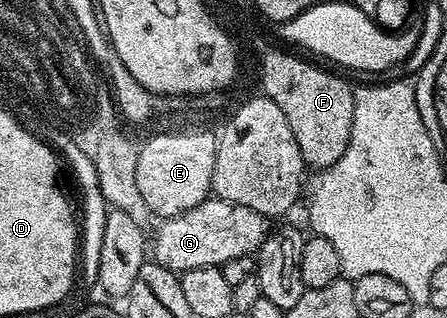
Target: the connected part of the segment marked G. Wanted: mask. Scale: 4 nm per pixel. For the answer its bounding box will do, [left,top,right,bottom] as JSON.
[154,196,266,272]

